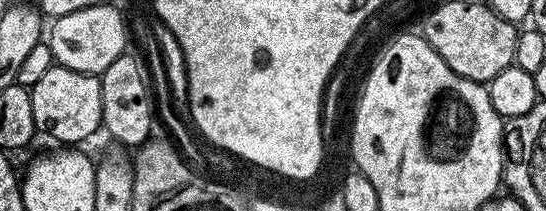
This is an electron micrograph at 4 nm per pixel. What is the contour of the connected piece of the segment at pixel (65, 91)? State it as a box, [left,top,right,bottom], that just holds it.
[29,63,103,146]

